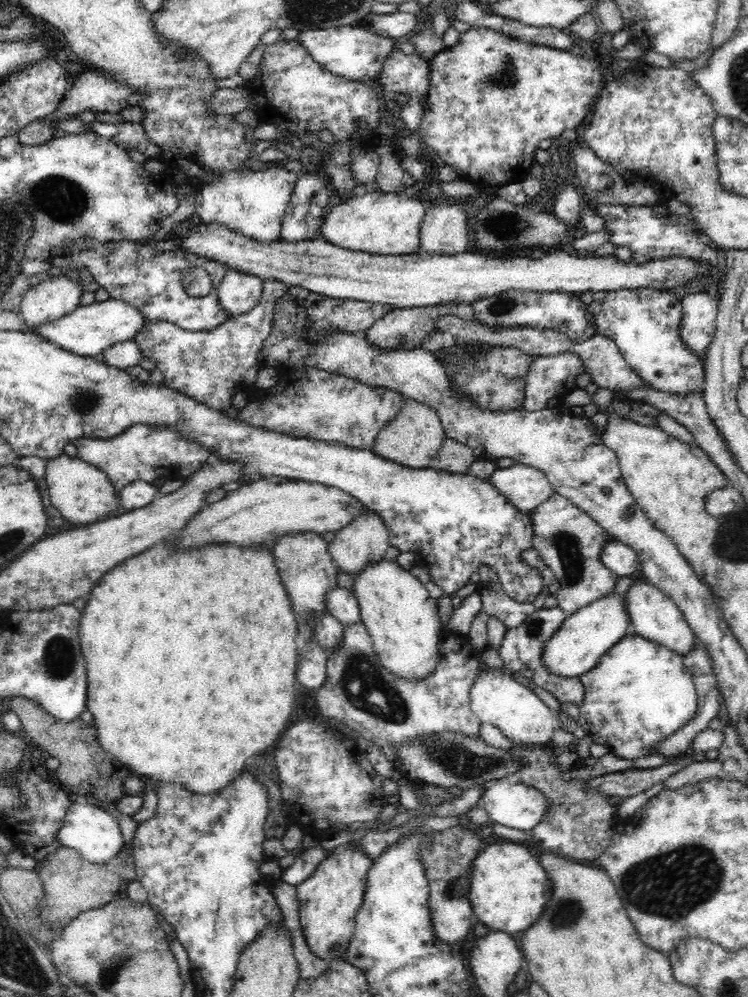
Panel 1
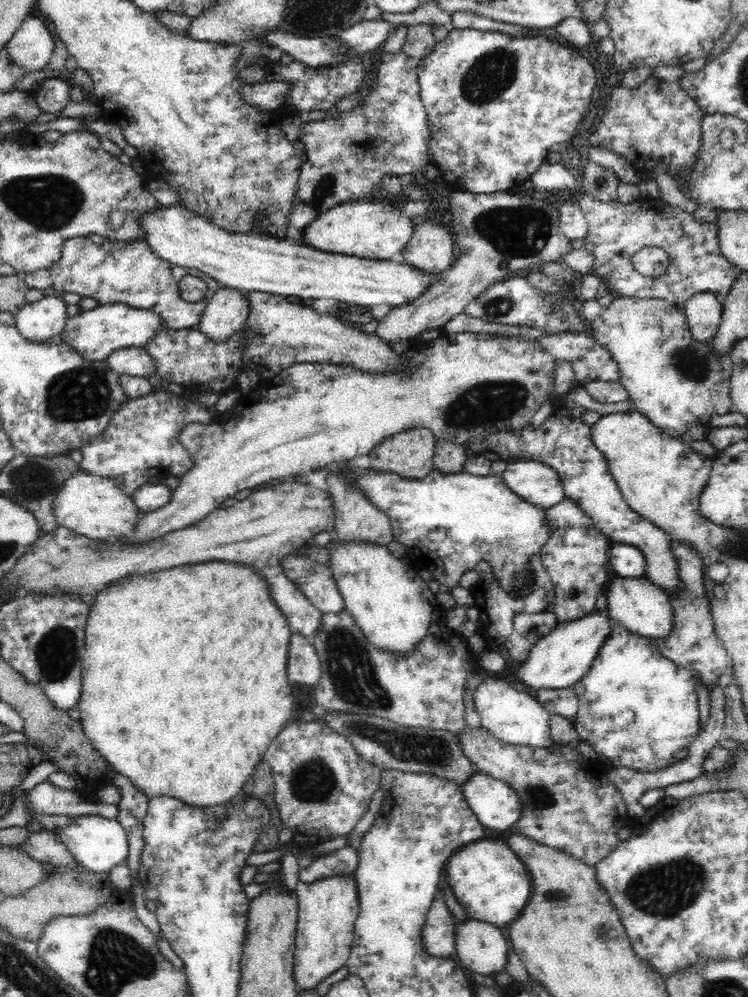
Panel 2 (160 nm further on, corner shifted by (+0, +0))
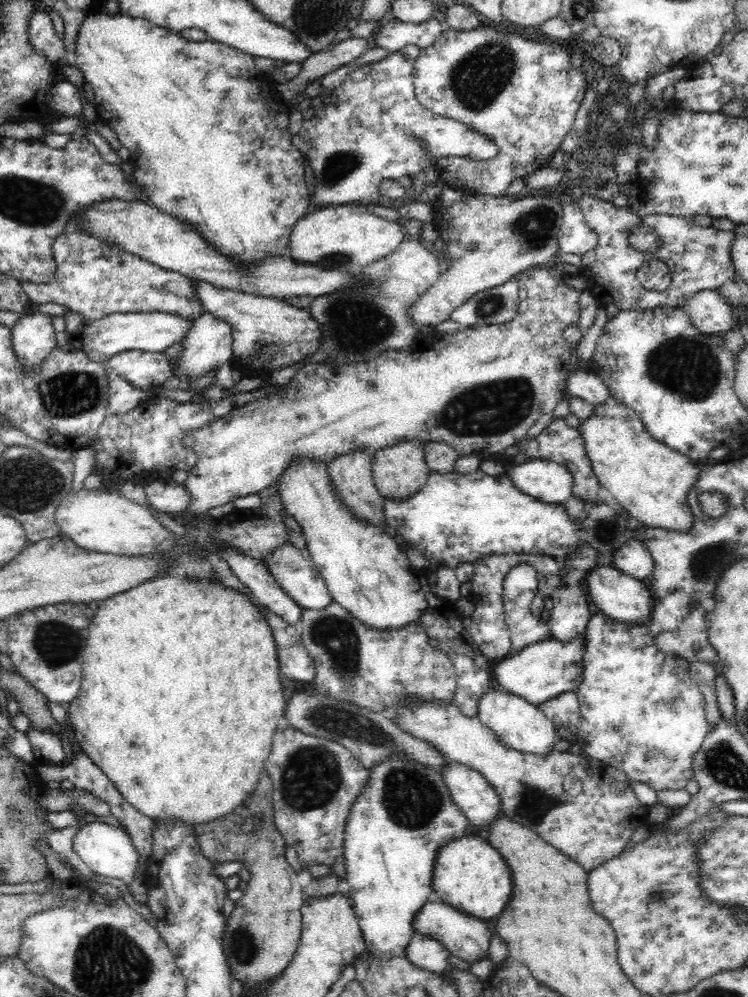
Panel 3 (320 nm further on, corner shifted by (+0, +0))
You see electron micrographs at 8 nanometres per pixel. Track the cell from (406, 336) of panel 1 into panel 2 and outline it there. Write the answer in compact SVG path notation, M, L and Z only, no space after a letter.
M453 191L449 192L449 201L450 204L450 222L448 224L448 231L452 236L454 236L454 242L456 242L457 254L456 262L452 263L452 266L449 269L443 270L440 273L440 276L436 279L436 282L433 282L427 291L424 291L422 295L418 298L415 298L411 303L402 305L401 307L393 307L392 310L378 322L375 333L378 335L382 341L389 343L390 341L395 340L410 340L417 339L424 331L432 329L441 329L446 322L448 322L456 314L460 314L465 309L465 306L472 302L475 298L478 298L478 294L481 294L492 286L495 282L504 281L505 279L510 279L516 274L524 273L529 269L537 268L537 266L543 262L561 262L563 257L571 251L571 240L568 240L562 229L559 225L559 210L554 208L553 204L546 202L546 200L536 200L536 198L522 198L521 194L512 194L509 191L502 192L493 192L492 194L472 194L466 191Z

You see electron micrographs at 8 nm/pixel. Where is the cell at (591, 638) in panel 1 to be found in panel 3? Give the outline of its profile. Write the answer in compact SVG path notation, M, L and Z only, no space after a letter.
M578 634L568 642L549 637L510 653L494 668L493 685L498 691L526 698L528 702L541 705L546 700L574 692L582 683L584 670L583 652L586 638Z

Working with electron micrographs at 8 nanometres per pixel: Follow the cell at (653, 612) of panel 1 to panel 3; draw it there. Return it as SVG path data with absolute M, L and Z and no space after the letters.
M596 565L595 569L587 574L586 589L587 596L592 598L598 610L608 618L628 625L648 625L655 599L652 598L647 581L629 577L614 566Z

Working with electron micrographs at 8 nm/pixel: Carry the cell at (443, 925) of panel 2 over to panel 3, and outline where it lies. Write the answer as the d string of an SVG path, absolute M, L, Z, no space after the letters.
M414 932L410 944L408 944L408 959L412 965L418 966L420 970L447 972L451 967L449 958L451 953L428 934Z

